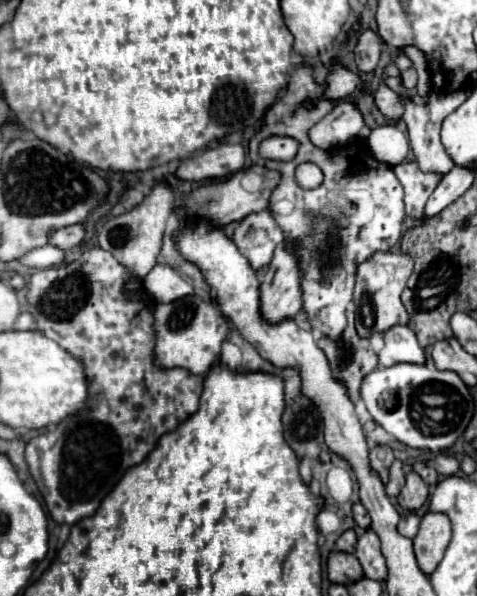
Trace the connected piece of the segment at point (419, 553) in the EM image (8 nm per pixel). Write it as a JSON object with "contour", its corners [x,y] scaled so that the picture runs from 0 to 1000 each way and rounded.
{"contour":[[[897,859],[885,869],[881,889],[868,903],[868,930],[876,940],[876,953],[893,966],[901,966],[922,946],[939,909],[943,909],[943,872],[935,872],[935,866],[927,862]]]}

